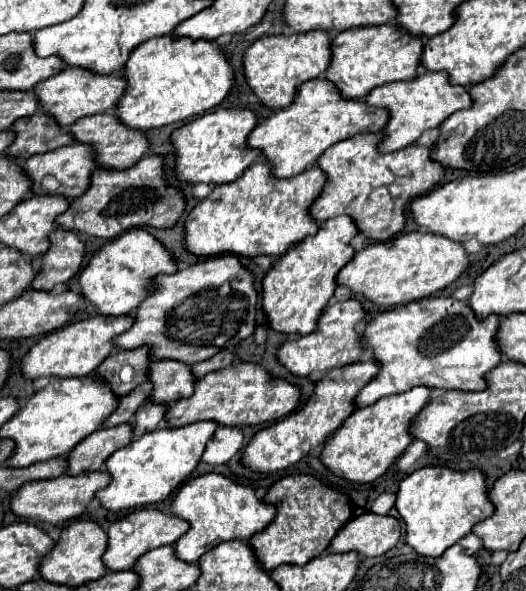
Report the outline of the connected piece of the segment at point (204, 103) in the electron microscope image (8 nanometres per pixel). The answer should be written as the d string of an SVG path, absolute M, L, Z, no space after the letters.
M169 35L159 39L149 39L143 45L137 45L121 69L121 77L127 81L125 93L121 95L121 101L117 101L117 119L123 125L129 125L129 129L153 129L163 127L169 123L185 121L195 115L201 115L207 109L213 109L219 105L229 89L233 87L233 69L221 49L211 41L173 41Z

